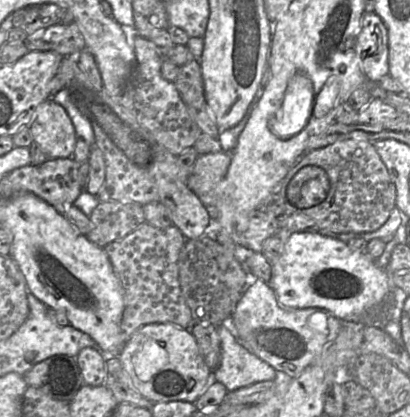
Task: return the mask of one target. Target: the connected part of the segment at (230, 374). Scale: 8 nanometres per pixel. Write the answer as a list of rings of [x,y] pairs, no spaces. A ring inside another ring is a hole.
[[[217,326],[221,341],[221,362],[213,371],[213,379],[234,391],[257,382],[274,381],[277,371],[247,350],[224,326]]]

